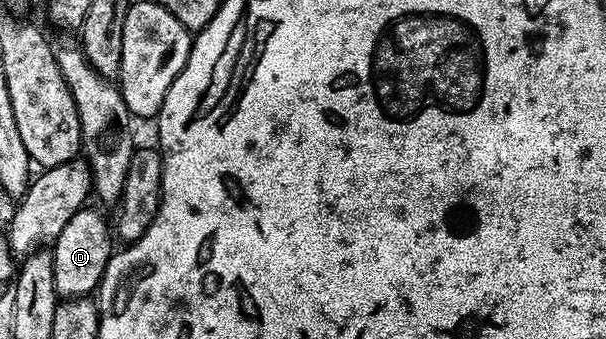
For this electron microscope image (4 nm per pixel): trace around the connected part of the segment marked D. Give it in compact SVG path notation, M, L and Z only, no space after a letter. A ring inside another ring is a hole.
M82 207L71 216L63 231L52 243L52 280L58 297L63 300L88 297L100 285L103 272L113 255L109 242L111 232L108 223L90 207Z

